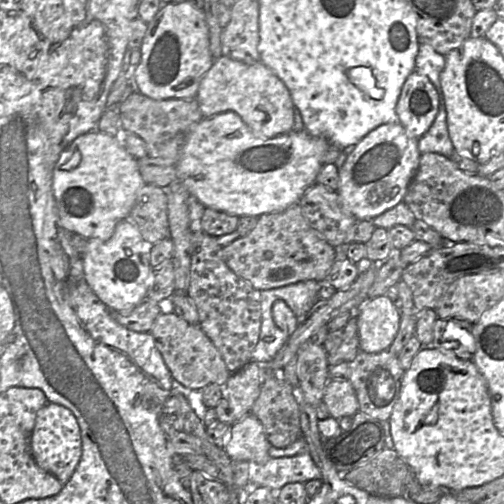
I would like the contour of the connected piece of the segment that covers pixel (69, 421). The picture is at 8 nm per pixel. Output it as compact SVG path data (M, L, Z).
M48 402L37 412L30 448L36 464L54 475L63 485L66 484L74 474L82 455L81 433L74 414L63 406Z

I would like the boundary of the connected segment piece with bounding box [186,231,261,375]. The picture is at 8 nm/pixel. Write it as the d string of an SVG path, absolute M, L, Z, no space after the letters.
M191 231L190 280L186 295L192 300L204 334L219 351L230 375L251 361L261 328L260 291L237 276L221 257L217 238Z

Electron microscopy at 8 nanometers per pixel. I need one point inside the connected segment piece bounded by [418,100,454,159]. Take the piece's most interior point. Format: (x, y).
(436, 140)

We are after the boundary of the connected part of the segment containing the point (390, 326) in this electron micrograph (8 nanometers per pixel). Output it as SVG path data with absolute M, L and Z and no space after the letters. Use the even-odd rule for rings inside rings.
M387 296L367 300L356 316L361 351L374 354L387 350L393 343L401 312Z

